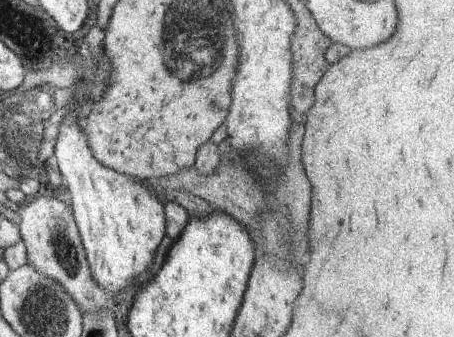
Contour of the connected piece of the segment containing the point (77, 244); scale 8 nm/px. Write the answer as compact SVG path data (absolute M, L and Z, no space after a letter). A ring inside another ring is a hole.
M48 195L33 197L19 204L17 213L21 217L20 236L26 247L28 263L39 273L60 283L78 305L83 317L85 314L107 309L108 297L105 297L106 292L92 276L86 249L83 247L69 202L62 202Z

